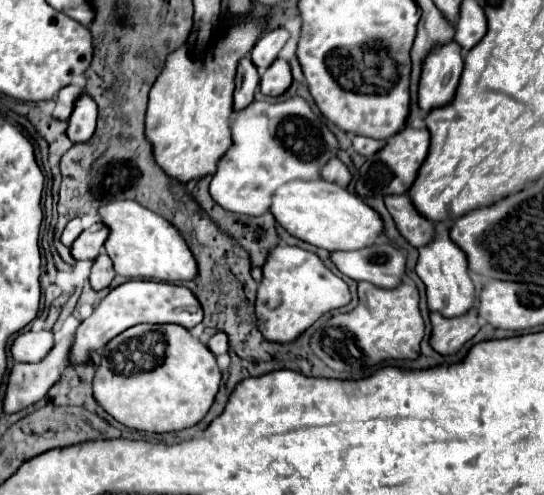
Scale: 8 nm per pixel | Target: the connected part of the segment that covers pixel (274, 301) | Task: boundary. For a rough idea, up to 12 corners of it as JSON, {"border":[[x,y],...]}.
{"border":[[270,252],[258,288],[260,332],[294,340],[350,302],[314,252]]}

